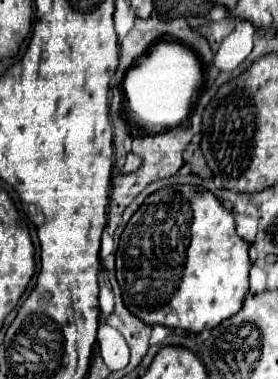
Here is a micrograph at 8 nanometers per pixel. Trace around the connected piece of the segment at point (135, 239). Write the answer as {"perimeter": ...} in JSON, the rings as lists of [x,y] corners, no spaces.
{"perimeter":[[[192,184],[164,186],[164,188],[156,190],[156,192],[152,192],[142,202],[142,206],[132,214],[132,218],[128,220],[128,224],[126,224],[126,228],[124,228],[122,236],[120,236],[120,244],[118,244],[118,250],[116,250],[116,276],[118,276],[118,284],[122,288],[124,304],[142,322],[152,324],[152,326],[154,324],[164,324],[164,326],[170,326],[170,328],[182,328],[182,330],[190,330],[190,332],[202,332],[204,328],[214,328],[222,320],[234,316],[242,308],[242,300],[248,294],[248,272],[250,272],[250,266],[252,266],[248,250],[250,250],[250,244],[244,238],[240,238],[238,232],[236,232],[234,214],[230,210],[226,210],[224,204],[210,190],[198,192],[198,190],[194,190]]]}

